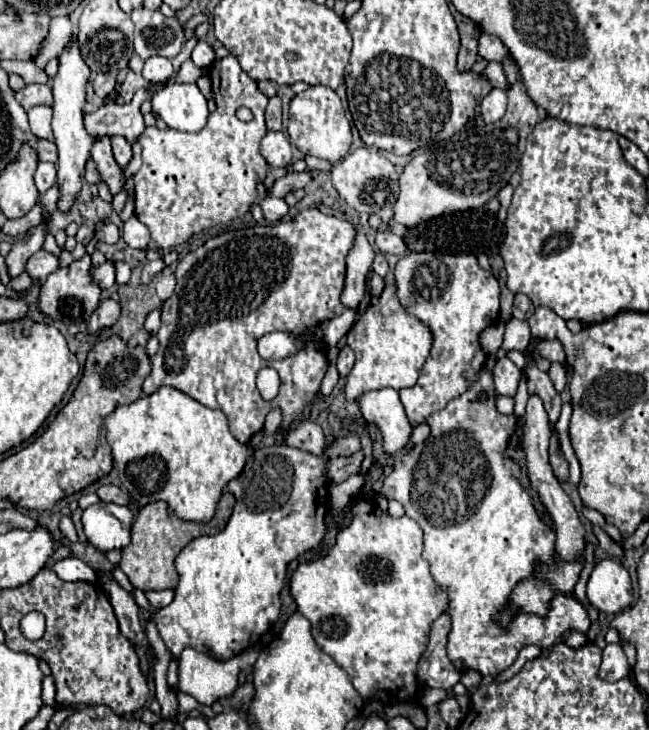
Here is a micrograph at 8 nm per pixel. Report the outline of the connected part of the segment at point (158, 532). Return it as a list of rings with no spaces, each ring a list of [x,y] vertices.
[[[150,502],[140,512],[132,524],[132,540],[126,548],[122,548],[120,570],[130,578],[134,588],[140,590],[168,590],[178,584],[178,572],[174,568],[176,554],[182,546],[202,534],[212,534],[214,526],[210,522],[188,522],[176,518],[164,502]]]

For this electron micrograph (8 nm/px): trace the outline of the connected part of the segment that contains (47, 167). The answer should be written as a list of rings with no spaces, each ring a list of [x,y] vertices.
[[[40,162],[34,180],[36,180],[36,188],[40,192],[52,188],[56,184],[56,164],[52,164],[52,162]]]

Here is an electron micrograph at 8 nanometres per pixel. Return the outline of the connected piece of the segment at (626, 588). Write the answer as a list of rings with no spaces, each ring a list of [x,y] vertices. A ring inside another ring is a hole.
[[[600,560],[588,578],[586,596],[596,610],[606,614],[616,614],[628,608],[632,602],[632,582],[628,570],[618,560]]]

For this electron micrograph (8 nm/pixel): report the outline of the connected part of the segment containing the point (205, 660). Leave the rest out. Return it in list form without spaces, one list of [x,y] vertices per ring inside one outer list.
[[[186,648],[180,654],[180,668],[178,668],[178,678],[180,678],[180,692],[190,694],[192,698],[196,698],[200,704],[214,704],[220,698],[228,698],[234,694],[234,690],[238,688],[238,676],[256,662],[258,658],[258,650],[250,648],[230,660],[214,660],[212,656],[206,656],[202,652],[196,652],[194,648]]]

